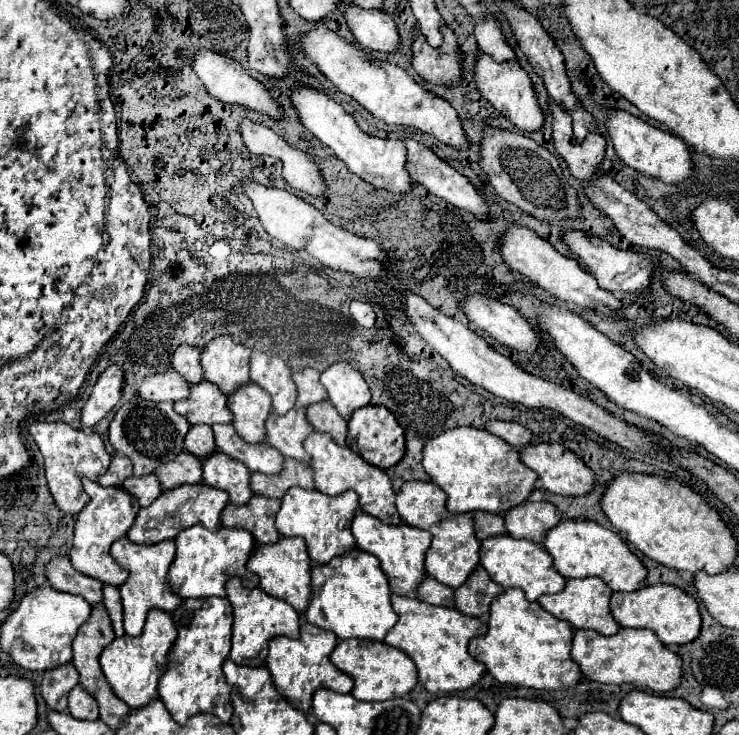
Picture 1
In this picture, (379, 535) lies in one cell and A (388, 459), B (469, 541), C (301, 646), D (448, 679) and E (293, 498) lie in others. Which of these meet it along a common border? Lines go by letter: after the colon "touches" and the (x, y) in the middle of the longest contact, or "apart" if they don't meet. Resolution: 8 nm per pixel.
A: apart
B: touches (429, 543)
C: apart
D: touches (402, 594)
E: touches (350, 527)

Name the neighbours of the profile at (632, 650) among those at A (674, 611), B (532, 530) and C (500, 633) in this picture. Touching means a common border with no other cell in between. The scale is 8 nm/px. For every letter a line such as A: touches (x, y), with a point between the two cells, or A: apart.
A: touches (649, 630)
B: apart
C: touches (571, 655)

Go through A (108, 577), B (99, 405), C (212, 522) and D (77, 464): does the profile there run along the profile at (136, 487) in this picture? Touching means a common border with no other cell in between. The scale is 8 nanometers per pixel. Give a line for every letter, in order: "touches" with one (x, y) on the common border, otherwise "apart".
A: touches (132, 495)
B: apart
C: touches (153, 501)
D: apart

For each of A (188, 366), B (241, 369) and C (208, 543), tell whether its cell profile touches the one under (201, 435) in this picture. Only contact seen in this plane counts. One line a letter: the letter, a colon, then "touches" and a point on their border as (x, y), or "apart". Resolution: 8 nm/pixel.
A: apart
B: apart
C: apart

